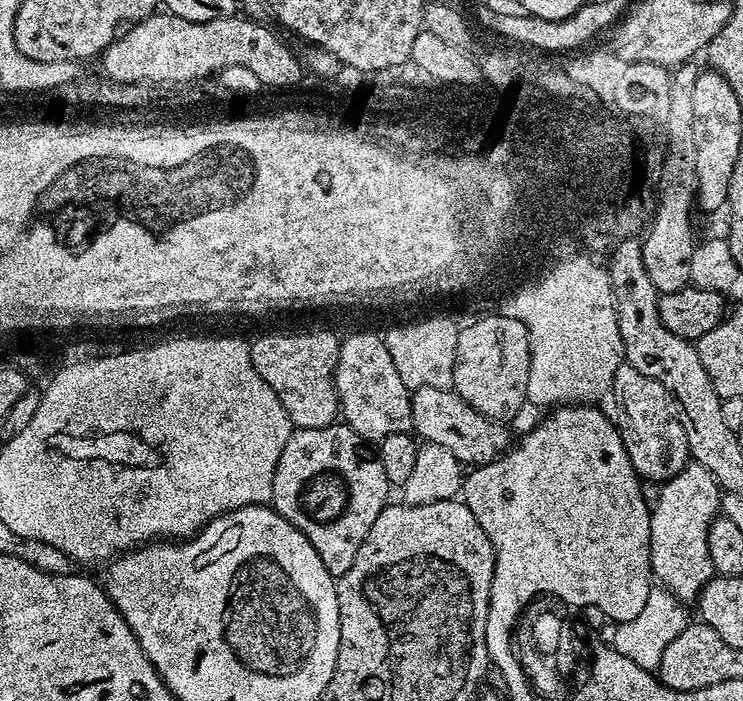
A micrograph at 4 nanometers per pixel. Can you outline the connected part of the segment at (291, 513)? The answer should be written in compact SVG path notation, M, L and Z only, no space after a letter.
M337 422L321 428L298 428L292 431L286 446L282 446L282 454L274 470L270 504L278 514L282 514L282 518L286 518L286 522L306 534L310 546L318 550L318 558L322 558L326 570L330 570L332 577L338 578L346 574L354 558L358 558L358 550L368 536L374 518L378 518L384 505L389 503L388 491L390 485L377 453L349 424Z

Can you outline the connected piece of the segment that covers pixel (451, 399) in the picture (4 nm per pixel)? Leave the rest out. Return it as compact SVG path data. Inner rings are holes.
M422 386L411 393L411 431L425 444L442 446L464 466L489 464L510 447L508 432L499 420L490 420L470 406L452 388Z

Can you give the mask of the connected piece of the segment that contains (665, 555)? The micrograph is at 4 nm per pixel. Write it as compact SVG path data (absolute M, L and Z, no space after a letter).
M690 462L674 479L661 485L659 498L651 507L651 564L655 579L682 602L695 601L704 583L711 580L709 526L719 513L721 491L701 464Z

